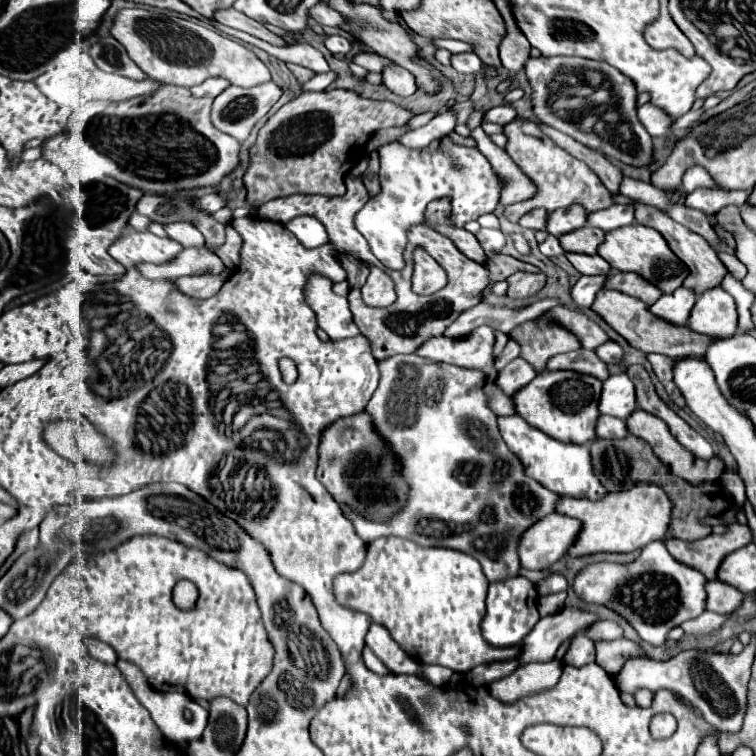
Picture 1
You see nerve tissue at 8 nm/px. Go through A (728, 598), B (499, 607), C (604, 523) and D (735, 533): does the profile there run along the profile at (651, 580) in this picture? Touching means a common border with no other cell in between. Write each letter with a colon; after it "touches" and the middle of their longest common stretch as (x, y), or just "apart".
A: touches (706, 595)
B: apart
C: touches (651, 541)
D: touches (683, 562)

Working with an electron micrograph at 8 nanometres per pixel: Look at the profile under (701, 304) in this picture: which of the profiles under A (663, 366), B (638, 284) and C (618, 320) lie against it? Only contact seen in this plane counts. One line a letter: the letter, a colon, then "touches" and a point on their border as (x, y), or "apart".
A: apart
B: apart
C: touches (699, 332)

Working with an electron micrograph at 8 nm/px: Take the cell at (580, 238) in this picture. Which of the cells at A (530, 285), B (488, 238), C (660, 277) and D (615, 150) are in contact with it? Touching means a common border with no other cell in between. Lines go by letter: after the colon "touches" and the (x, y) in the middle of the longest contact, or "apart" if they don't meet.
A: apart
B: apart
C: touches (601, 242)
D: apart

